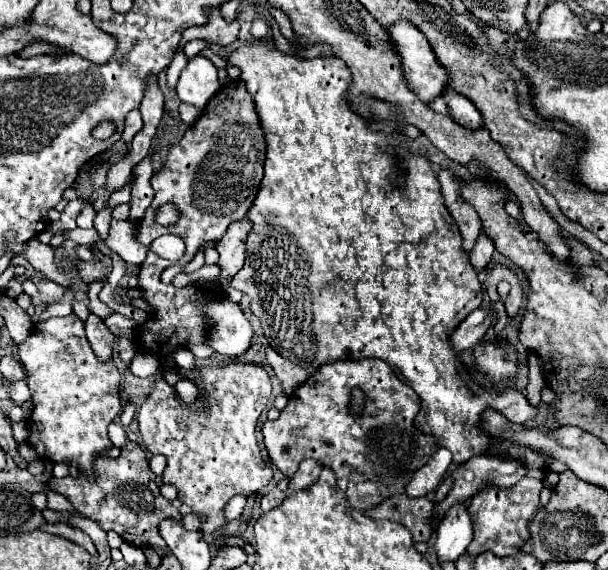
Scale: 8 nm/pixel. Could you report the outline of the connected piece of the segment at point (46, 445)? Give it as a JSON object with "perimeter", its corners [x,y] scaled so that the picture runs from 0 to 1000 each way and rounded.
{"perimeter":[[[122,549],[63,567],[49,591],[30,605],[30,630],[43,651],[56,707],[56,721],[46,735],[46,777],[69,805],[105,812],[105,805],[115,802],[122,819],[148,826],[158,798],[184,784],[178,746],[201,721],[191,637],[181,633],[181,640],[168,640],[155,626],[138,588],[138,567]]]}

